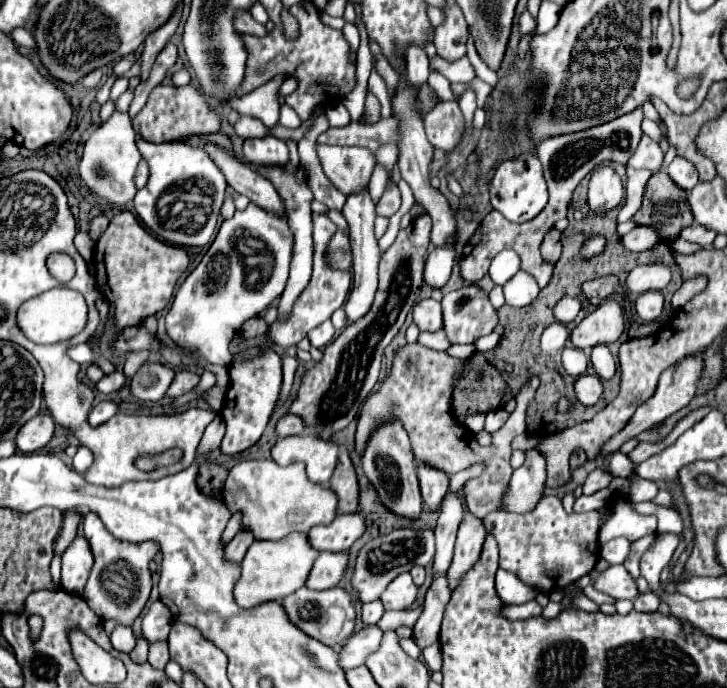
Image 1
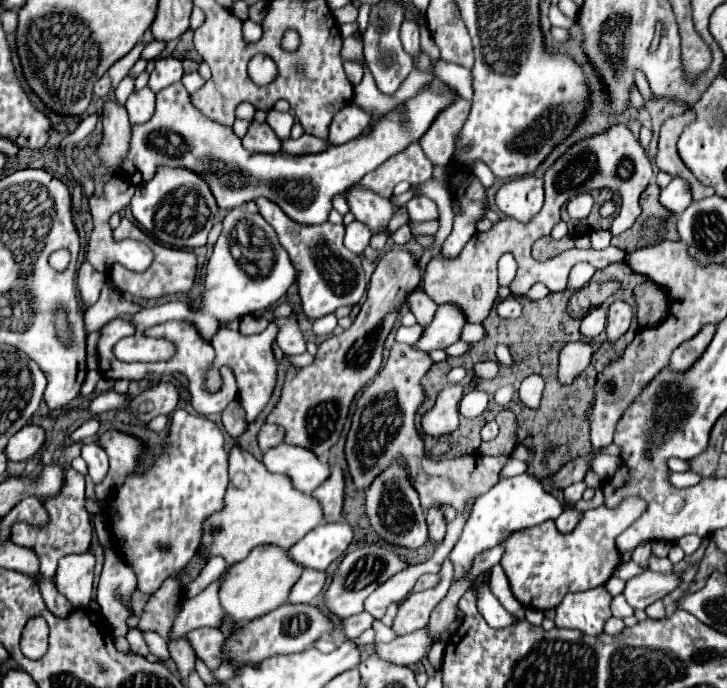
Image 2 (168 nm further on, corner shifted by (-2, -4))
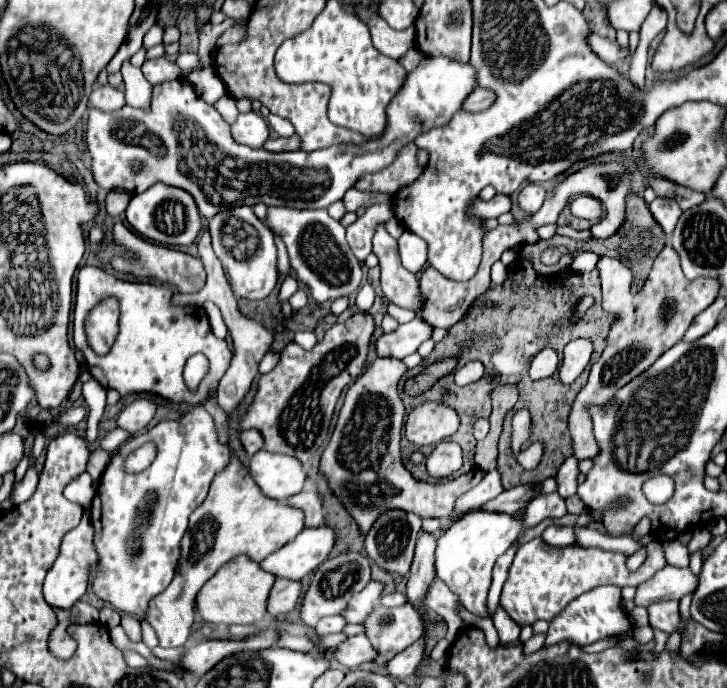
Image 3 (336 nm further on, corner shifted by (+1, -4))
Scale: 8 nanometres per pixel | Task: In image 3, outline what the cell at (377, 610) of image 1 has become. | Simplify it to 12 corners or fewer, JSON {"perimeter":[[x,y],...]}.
{"perimeter":[[325,616],[317,622],[317,634],[341,632],[345,620],[341,616]]}

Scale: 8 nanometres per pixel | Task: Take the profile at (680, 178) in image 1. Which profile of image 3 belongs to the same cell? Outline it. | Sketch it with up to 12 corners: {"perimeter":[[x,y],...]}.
{"perimeter":[[655,198],[653,218],[669,238],[681,216],[675,200]]}

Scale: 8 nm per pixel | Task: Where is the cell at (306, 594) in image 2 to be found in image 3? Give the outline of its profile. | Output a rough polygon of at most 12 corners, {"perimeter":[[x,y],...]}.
{"perimeter":[[275,580],[267,612],[281,618],[297,606],[301,584]]}

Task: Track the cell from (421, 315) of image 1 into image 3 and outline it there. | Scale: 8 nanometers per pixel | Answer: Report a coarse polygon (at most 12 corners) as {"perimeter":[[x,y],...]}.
{"perimeter":[[379,224],[372,252],[383,294],[409,310],[421,304],[419,280],[403,268],[398,243]]}

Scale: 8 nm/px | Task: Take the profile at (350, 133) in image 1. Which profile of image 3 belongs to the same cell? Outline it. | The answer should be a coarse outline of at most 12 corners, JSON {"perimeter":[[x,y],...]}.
{"perimeter":[[269,138],[267,152],[287,152],[299,148],[299,138]]}

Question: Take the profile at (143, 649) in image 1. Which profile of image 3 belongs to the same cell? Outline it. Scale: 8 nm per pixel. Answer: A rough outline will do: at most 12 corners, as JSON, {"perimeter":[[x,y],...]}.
{"perimeter":[[123,616],[121,626],[133,642],[141,640],[141,622]]}

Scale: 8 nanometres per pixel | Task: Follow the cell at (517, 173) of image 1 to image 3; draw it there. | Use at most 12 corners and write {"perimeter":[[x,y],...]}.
{"perimeter":[[541,184],[519,192],[519,206],[535,214],[547,192]]}

